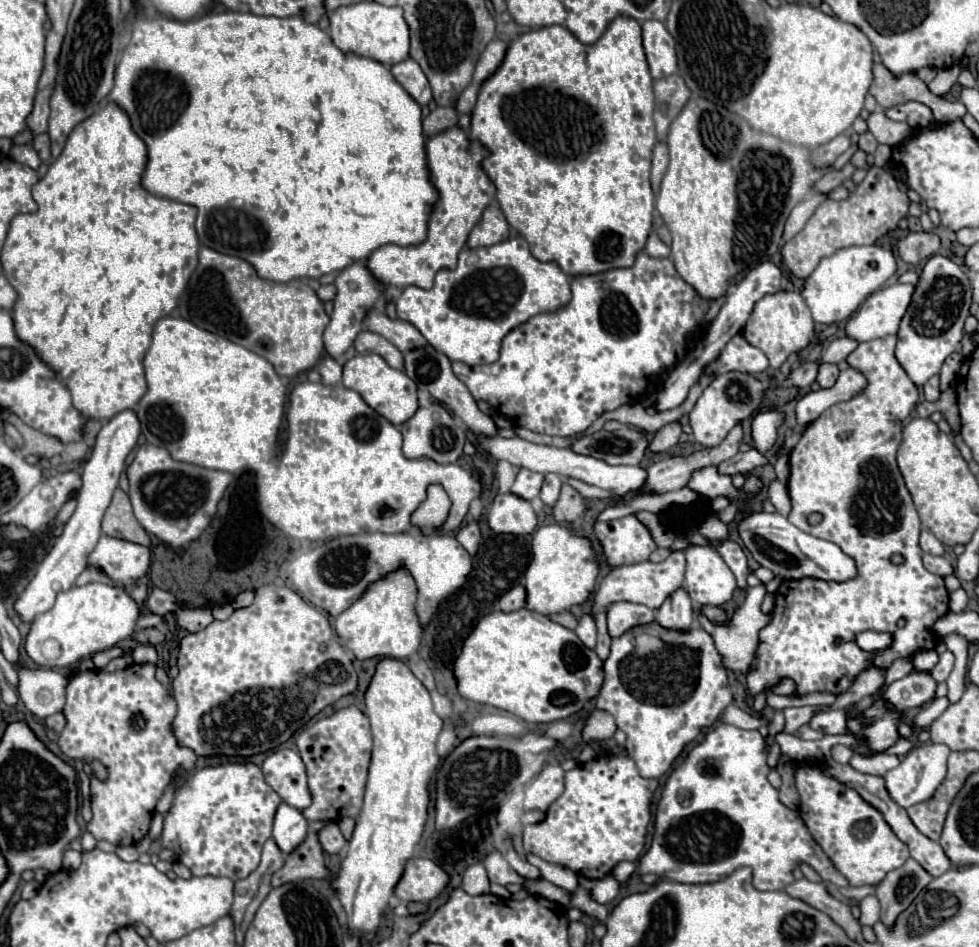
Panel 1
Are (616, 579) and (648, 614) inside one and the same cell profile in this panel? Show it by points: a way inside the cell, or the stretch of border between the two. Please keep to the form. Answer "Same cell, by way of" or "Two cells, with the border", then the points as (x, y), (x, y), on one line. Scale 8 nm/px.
Two cells, with the border (611, 638), (607, 628), (606, 611), (612, 603), (631, 601), (632, 603), (646, 605), (646, 607), (654, 610)

